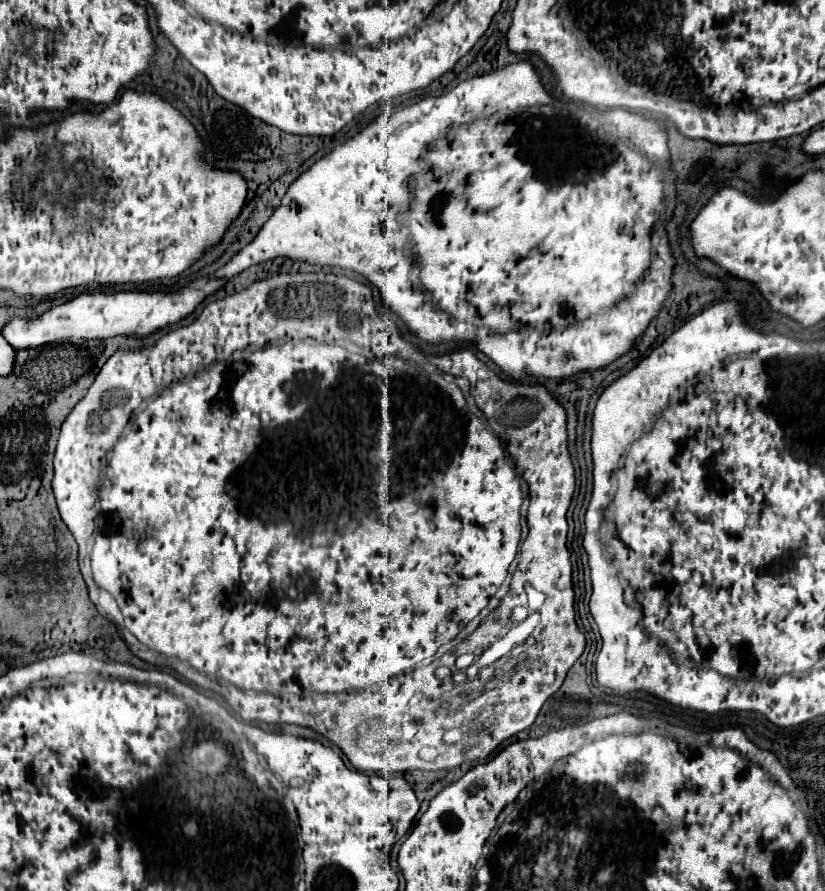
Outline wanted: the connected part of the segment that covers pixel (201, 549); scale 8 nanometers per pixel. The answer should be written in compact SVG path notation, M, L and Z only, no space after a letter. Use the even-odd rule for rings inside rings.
M283 272L283 274L275 274L275 276L269 276L269 278L265 278L265 280L257 280L257 282L253 282L253 284L251 284L251 286L249 286L249 288L245 288L245 290L241 290L241 292L235 292L235 294L229 294L229 296L225 296L225 298L221 298L221 300L215 300L215 302L211 302L211 304L207 304L207 306L205 306L205 308L203 308L203 312L201 312L201 316L197 316L197 318L195 318L195 320L193 320L193 322L191 322L191 324L189 324L189 326L183 326L183 328L175 328L175 330L169 330L169 332L167 332L167 334L163 334L163 336L161 336L161 338L159 338L159 340L157 340L157 342L155 342L155 344L153 344L153 346L151 346L151 348L143 348L143 350L117 350L117 352L115 352L115 354L113 354L113 356L111 356L111 358L109 358L109 360L107 360L107 362L105 362L105 364L103 364L103 368L101 368L101 370L99 370L99 374L97 374L97 378L95 378L95 382L93 382L93 384L91 384L91 386L89 386L89 390L87 390L87 394L85 394L85 398L81 398L81 400L79 400L79 402L77 402L77 404L75 404L75 408L73 408L73 410L71 410L71 412L69 412L69 416L67 416L67 418L65 418L65 422L63 422L63 424L61 424L61 432L59 432L59 440L57 440L57 448L55 448L55 460L53 460L53 482L51 482L51 486L53 486L53 494L55 494L55 500L57 500L57 508L59 508L59 514L61 514L61 518L62 518L62 520L63 520L63 521L64 521L64 522L65 522L65 524L66 524L66 525L67 525L67 527L68 527L68 528L69 528L69 530L70 530L70 532L71 532L71 533L72 533L72 534L73 534L73 536L74 536L74 538L75 538L75 540L76 540L76 543L77 543L77 544L78 544L78 547L79 547L79 548L78 548L78 555L79 555L79 556L81 556L81 558L87 558L87 556L89 556L89 566L91 566L91 576L93 576L93 578L95 578L95 582L97 582L97 584L99 584L99 586L101 586L101 588L103 588L103 590L107 590L107 592L109 592L109 594L111 594L111 596L113 596L113 598L115 598L115 602L117 602L117 606L119 606L119 610L121 610L121 614L123 614L123 620L125 620L125 628L127 628L127 630L129 630L129 632L131 632L131 634L133 634L133 636L135 636L135 638L137 638L137 640L139 640L139 642L143 642L143 644L145 644L145 646L147 646L147 648L151 648L151 650L157 650L157 652L161 652L161 654L167 654L167 656L175 656L175 660L181 660L181 662L183 662L183 660L185 660L185 662L189 662L189 664L191 664L191 668L193 668L193 670L195 670L195 672L199 672L199 674L205 674L205 680L201 680L201 686L199 686L199 684L195 684L195 682L191 682L191 678L189 678L189 676L187 676L187 684L186 684L186 683L185 683L185 684L184 684L184 683L183 683L183 690L179 690L179 694L175 694L175 696L181 696L181 698L183 698L183 700L185 700L185 706L187 706L187 702L199 702L199 708L201 708L201 712L203 712L203 714L201 714L201 718L205 718L205 716L211 716L211 714L213 714L213 712L215 712L215 714L217 714L217 716L219 716L219 726L229 726L229 728L231 728L231 730L233 730L233 734L235 734L235 740L237 740L237 746L239 746L239 750L241 750L241 766L243 766L243 770L245 770L245 774L247 774L247 778L251 778L251 780L253 780L253 782L255 782L255 784L257 784L257 786L259 786L259 790L261 790L261 792L265 792L265 794L269 794L269 796L273 796L273 794L275 794L275 796L277 796L277 798L279 798L279 796L281 796L281 802L283 802L283 806L284 806L284 800L291 800L291 798L289 798L289 796L287 796L287 782L283 782L283 780L281 780L281 776L279 776L279 774L275 774L275 772L273 772L273 770L271 770L271 768L269 768L269 764L267 764L267 760L265 760L265 758L263 758L263 756L261 756L261 754L259 754L259 752L257 752L257 748L255 748L255 744L253 744L253 742L251 742L251 740L249 740L249 738L247 738L247 736L245 736L245 734L243 734L243 732L241 732L241 724L251 724L251 728L253 728L253 726L257 726L257 728L261 728L261 730L262 730L262 729L263 729L263 730L264 730L264 728L265 728L265 729L266 729L266 728L267 728L267 725L268 725L268 724L274 724L274 725L276 725L276 726L278 726L278 727L280 727L280 726L282 726L282 725L285 725L285 724L299 724L299 726L307 726L307 728L313 728L313 730L315 730L315 732L319 732L319 734L323 734L323 736L325 736L325 738L329 738L329 740L331 740L331 742L333 742L333 744L337 744L337 746L339 746L339 748L341 748L341 750L343 750L343 752L345 752L345 756L347 756L347 758L349 758L349 762L351 762L351 764L353 764L353 766L355 766L355 768L357 768L357 770L363 770L363 772L372 772L372 773L379 773L379 774L382 774L382 775L385 775L385 774L395 774L395 772L407 772L407 770L449 770L449 768L457 768L457 766L461 766L461 764L463 764L463 762L473 762L473 760L485 760L485 758L487 758L487 756L489 756L489 754L491 754L491 752L495 752L495 750L497 750L497 748L499 748L499 746L501 746L501 742L505 742L505 740L507 740L507 738L511 738L511 736L513 736L513 734L517 734L517 732L521 732L521 730L525 730L525 728L529 728L529 726L531 726L531 724L533 724L533 722L535 722L535 718L537 718L537 714L539 714L539 710L541 710L541 706L543 706L543 704L545 704L545 700L547 700L547 698L551 698L551 696L553 696L553 694L555 694L555 692L557 692L557 690L559 690L559 688L561 688L561 684L563 684L563 680L565 680L565 676L567 676L567 670L569 670L569 668L571 668L571 666L573 666L573 664L575 664L575 660L577 660L577 658L579 658L579 656L581 656L581 654L583 654L583 650L585 650L585 647L586 647L586 639L585 639L585 636L583 636L583 634L581 634L581 632L579 632L579 628L578 628L578 626L577 626L577 623L576 623L576 612L575 612L575 607L574 607L574 605L575 605L575 592L574 592L574 586L573 586L573 582L572 582L572 572L573 572L573 568L572 568L572 564L571 564L571 553L570 553L570 551L569 551L569 548L567 548L567 518L565 518L565 512L567 512L567 506L569 506L569 504L571 504L571 498L573 498L573 492L575 492L575 470L573 470L573 464L571 464L571 456L569 456L569 446L567 446L567 412L565 412L565 408L563 408L563 406L561 406L561 404L559 404L559 402L557 402L557 400L555 400L555 396L551 396L551 394L549 394L549 392L547 392L547 388L545 388L545 386L543 386L543 384L537 384L537 382L531 382L531 384L521 384L521 382L509 382L509 380L503 380L503 378L499 378L499 376L497 376L497 374L495 374L495 372L493 372L493 370L489 370L489 368L485 368L485 364L483 364L483 362L481 362L481 360L479 360L479 358L477 358L477 356L475 356L475 354L473 354L473 352L471 352L471 350L465 350L465 348L461 348L461 350L455 350L455 352L450 352L450 353L447 353L447 354L443 354L443 355L432 355L432 354L427 354L427 353L425 353L425 352L422 352L422 351L421 351L421 350L419 350L419 348L417 348L417 346L413 346L413 344L409 344L409 342L407 342L407 340L405 340L405 338L403 338L403 336L401 336L401 332L399 332L399 328L397 328L397 326L395 326L395 324L393 324L393 322L389 322L389 320L385 320L385 318L383 318L383 316L379 316L379 314L377 314L377 306L375 306L375 300L373 300L373 294L371 294L371 288L369 288L369 286L365 286L365 284L361 284L361 282L357 282L357 280L353 280L353 278L347 278L347 276L335 276L335 274L327 274L327 272L313 272L313 274L299 274L299 272L289 272L289 274L285 274L285 272ZM319 314L341 314L341 316L345 316L345 314L347 314L347 316L349 316L349 320L351 320L351 322L347 322L347 328L351 328L351 330L353 330L353 332L359 332L359 340L357 340L357 344L355 344L355 342L351 342L351 340L345 340L345 342L327 342L327 334L325 334L325 330L323 330L323 326L321 326L321 328L315 328L315 326L311 326L311 324L307 324L307 322L299 322L299 324L293 324L293 326L295 326L295 328L293 328L293 330L291 330L291 334L287 334L287 336L281 336L281 338L277 338L277 336L279 336L279 332L277 332L277 328L279 328L279 324L281 324L281 322L283 322L283 320L285 320L285 318L309 318L309 316L319 316ZM451 398L455 398L455 430L451 430ZM478 407L479 407L479 410L481 410L481 412L483 412L483 414L485 414L485 418L487 418L487 420L489 420L489 422L493 422L493 424L497 424L497 426L491 426L491 428L493 428L493 430L495 430L495 432L497 432L497 433L495 433L495 432L491 432L491 430L490 430L490 429L489 429L489 428L487 428L487 424L485 424L485 422L483 422L483 420L482 420L482 419L481 419L481 418L479 418L479 417L477 417L477 416L476 416L476 415L475 415L475 411L476 411L476 410L477 410L477 409L478 409ZM367 424L369 424L369 428L371 428L371 430L369 430L369 436L371 436L371 438L369 438L369 442L371 442L371 444L373 444L373 446L369 446L369 450L365 450L365 430L367 430ZM101 470L103 470L103 474L101 474L101 488L99 488L99 506L101 506L101 512L103 512L103 516L102 516L102 513L98 513L98 512L99 512L99 511L96 511L96 510L93 510L93 504L95 504L95 500L97 500L97 486L99 486L99 472L101 472ZM523 496L524 496L524 499L527 499L527 498L530 498L530 497L531 497L531 506L529 506L529 514L527 514L527 528L529 528L529 532L527 532L527 538L525 538L525 542L523 542L523 544L521 544L521 548L519 548L519 534L521 534L521 524L519 524L519 512L521 512L521 504L523 504ZM379 518L381 518L381 520L383 520L383 522L385 522L385 524L387 524L387 526L379 526ZM517 552L521 552L521 562L519 562L519 566L517 566L517 570L520 570L520 571L518 571L518 572L517 572L517 573L516 573L516 574L514 574L514 575L513 575L513 577L512 577L512 582L511 582L511 585L510 585L510 589L509 589L509 591L508 591L508 593L507 593L507 594L506 594L506 595L505 595L505 596L504 596L504 598L503 598L503 599L502 599L502 600L501 600L501 603L511 603L511 607L510 607L510 609L511 609L511 608L513 608L513 607L515 607L515 606L518 606L518 605L523 605L523 606L526 606L526 605L527 605L527 602L528 602L528 598L527 598L527 594L526 594L526 590L525 590L525 585L526 585L526 584L529 584L529 586L533 586L533 588L535 588L535 590L539 590L539 592L543 592L543 594L545 594L545 596L547 596L547 598L545 598L545 604L543 604L543 606L541 606L541 620L543 620L543 610L551 610L551 602L555 602L555 610L551 610L551 622L543 622L543 626L541 626L541 632L539 632L539 636L537 636L537 642L539 642L539 644L541 644L541 646L543 646L543 658L541 658L541 660L537 660L537 646L531 646L531 648L527 648L527 652L531 652L531 654L527 654L527 658L523 658L523 662L519 662L519 664L517 664L517 670L511 670L511 672L501 672L501 674L499 674L499 682L497 682L497 680L495 680L495 686L491 686L491 684L483 684L483 682L477 682L477 686L475 686L475 684L473 684L473 682L465 682L465 684L453 684L453 682L451 682L451 679L452 679L452 677L451 677L451 676L450 676L450 677L446 677L446 678L443 678L443 679L441 679L441 678L438 678L438 677L437 677L437 676L435 676L435 675L434 675L434 674L433 674L433 673L432 673L432 674L431 674L431 673L429 673L429 671L431 671L431 668L430 668L430 667L429 667L429 666L431 666L431 665L432 665L432 663L433 663L433 664L434 664L434 662L436 662L436 661L437 661L437 659L438 659L438 658L440 658L440 657L442 657L442 656L443 656L443 655L444 655L444 654L445 654L445 653L447 653L447 652L450 652L450 651L451 651L451 650L452 650L452 649L453 649L453 648L454 648L454 647L455 647L455 646L456 646L456 645L457 645L457 644L458 644L458 643L459 643L459 641L461 641L461 639L462 639L462 638L463 638L463 636L462 636L462 635L460 635L460 633L459 633L459 632L462 632L462 631L463 631L463 629L464 629L464 628L465 628L465 626L467 626L467 624L469 624L469 623L472 623L472 622L473 622L473 620L474 620L474 619L475 619L475 616L477 616L477 614L479 614L479 612L481 612L481 610L483 610L483 608L485 608L485 606L487 606L487 604L489 604L489 598L491 598L491 596L495 596L495 592L497 592L497 590L499 590L499 588L501 588L501 584L503 584L503 580L505 580L505 578L507 578L507 570L509 570L509 562L513 562L513 560L515 560L515 556L517 556ZM403 666L413 666L413 668L411 668L411 669L408 669L408 670L406 670L406 671L405 671L405 672L403 672ZM459 696L465 696L465 700L467 700L467 698L475 698L475 700L471 700L471 702L467 702L467 704L465 704L465 706L463 706L463 712L461 712L461 708L459 708L459 704L457 704L457 700L459 700ZM455 712L461 712L461 714L457 714L457 718L459 718L459 720L461 720L461 716L463 716L463 722L465 722L465 716L467 716L467 720L469 720L469 718L471 718L471 722L473 722L473 724L471 724L471 726L457 726L457 718L455 718L455 724L453 724L453 714L455 714ZM425 748L433 748L433 752L431 752L431 754L429 754L429 758L423 758L423 750L425 750Z

